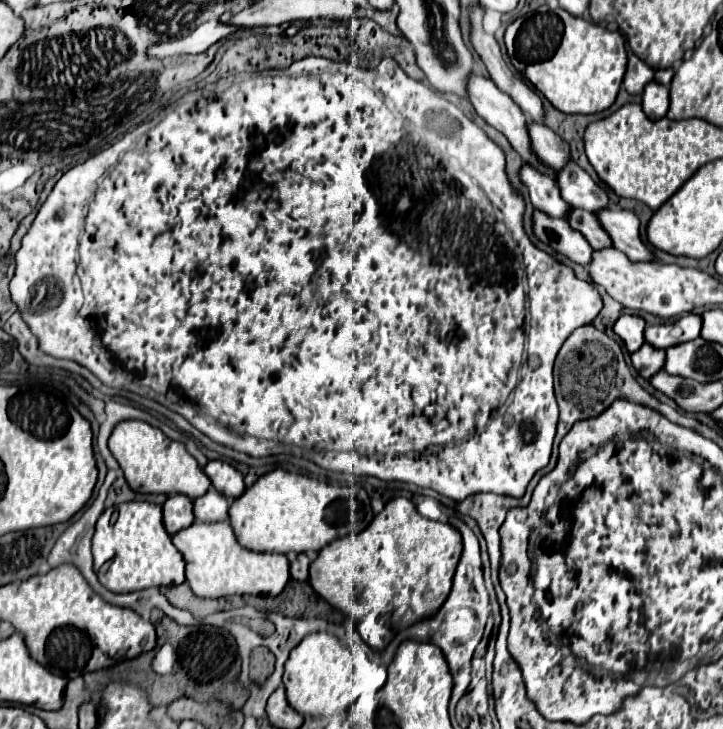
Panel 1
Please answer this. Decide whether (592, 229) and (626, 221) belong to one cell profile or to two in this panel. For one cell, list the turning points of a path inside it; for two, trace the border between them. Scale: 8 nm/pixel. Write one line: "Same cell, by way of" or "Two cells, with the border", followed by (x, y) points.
Two cells, with the border (596, 213), (603, 229), (609, 234), (613, 247)

